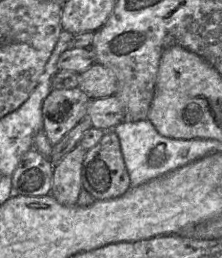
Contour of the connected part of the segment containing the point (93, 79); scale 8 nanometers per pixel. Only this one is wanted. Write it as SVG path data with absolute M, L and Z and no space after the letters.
M94 63L86 71L79 73L78 87L91 99L108 97L116 93L117 79L109 68L100 63Z

